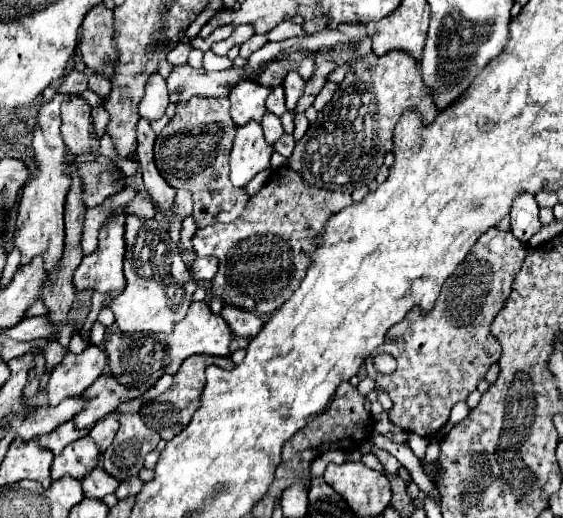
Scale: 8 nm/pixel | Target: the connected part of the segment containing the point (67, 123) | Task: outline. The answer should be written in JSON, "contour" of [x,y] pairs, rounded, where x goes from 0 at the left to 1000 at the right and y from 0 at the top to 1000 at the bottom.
{"contour":[[[124,183],[121,199],[110,207],[110,261],[131,303],[153,295],[163,295],[167,303],[178,299],[178,268],[163,261],[160,203],[139,183]]]}

